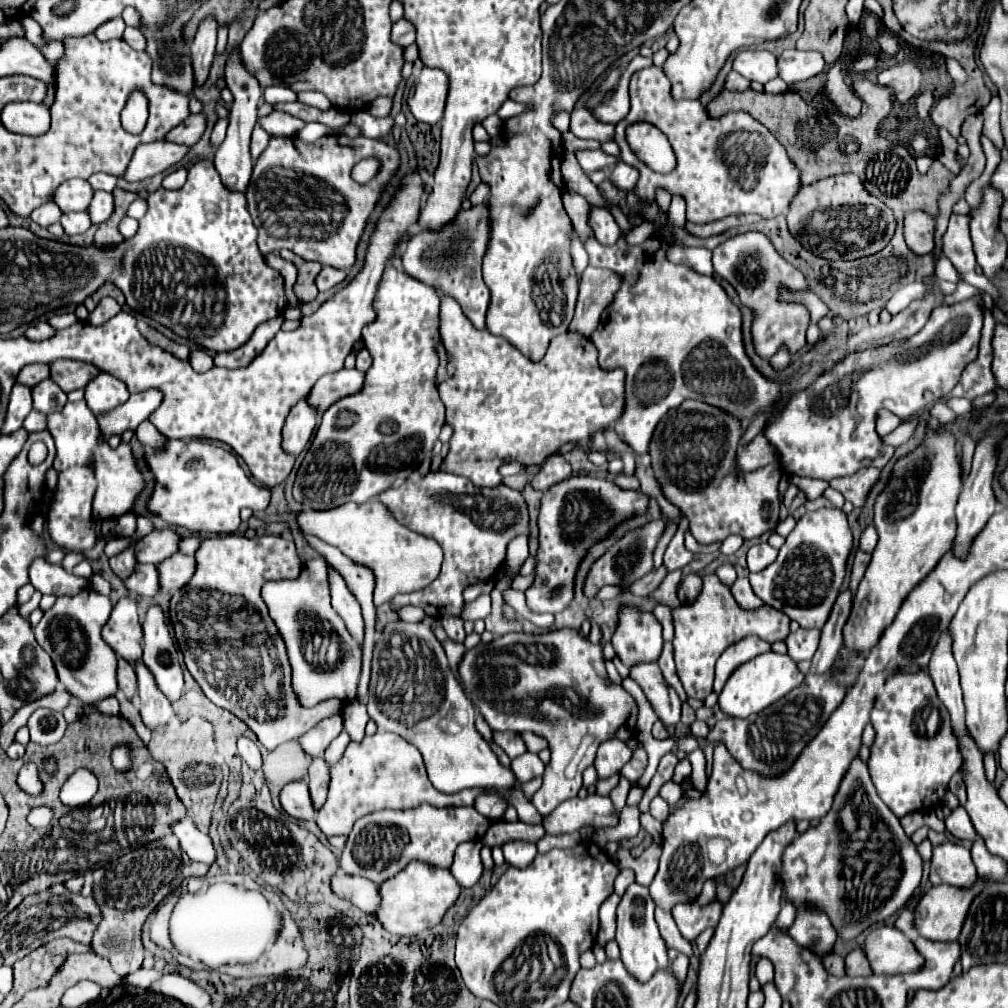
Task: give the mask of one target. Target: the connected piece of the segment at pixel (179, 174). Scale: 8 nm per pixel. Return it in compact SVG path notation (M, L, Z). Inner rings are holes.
M175 169L173 173L169 173L165 179L163 179L163 187L165 189L179 189L179 187L183 187L183 183L185 183L185 179L187 179L187 169Z

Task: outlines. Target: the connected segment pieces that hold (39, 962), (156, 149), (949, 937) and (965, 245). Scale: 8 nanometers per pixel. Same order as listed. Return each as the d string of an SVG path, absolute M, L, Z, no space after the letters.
M55 939L39 949L35 949L33 955L27 955L17 961L13 993L17 997L21 997L27 989L47 985L51 975L63 965L67 955L83 953L83 951L91 951L91 947L71 941L71 939Z
M165 141L137 145L137 149L123 173L123 179L127 183L149 179L149 177L165 171L167 167L179 163L185 153L187 153L187 147L179 147L175 143L165 143Z
M981 879L969 891L947 885L927 891L915 907L915 931L929 941L955 941L963 925L963 915L967 915L967 903L971 903L979 887L983 887Z
M951 215L949 227L943 235L943 253L953 263L961 279L991 295L995 300L999 296L997 287L986 276L975 273L975 253L969 237L967 215Z

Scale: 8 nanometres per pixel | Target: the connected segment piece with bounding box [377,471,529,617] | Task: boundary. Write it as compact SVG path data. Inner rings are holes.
M429 471L427 475L409 477L403 485L383 491L377 499L391 511L391 515L401 525L415 533L433 537L445 553L439 577L425 591L393 597L393 611L415 605L421 607L429 617L433 617L433 605L437 607L439 617L459 615L463 607L463 591L475 581L491 579L505 559L507 543L513 537L527 533L529 517L525 499L519 491L505 485L497 489L481 489L475 487L469 479L443 471Z

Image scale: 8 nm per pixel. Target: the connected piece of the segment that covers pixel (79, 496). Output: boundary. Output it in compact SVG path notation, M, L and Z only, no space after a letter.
M81 465L81 467L69 467L59 473L57 479L57 489L53 495L53 501L47 511L47 533L51 541L65 551L77 551L85 553L95 547L97 535L95 535L95 521L91 515L91 503L97 491L97 479L93 473L91 465Z

